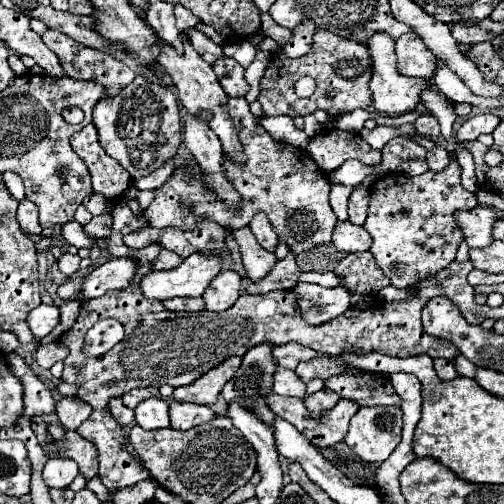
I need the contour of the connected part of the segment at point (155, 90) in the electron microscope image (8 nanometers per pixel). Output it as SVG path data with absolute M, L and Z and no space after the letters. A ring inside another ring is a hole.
M137 75L135 81L121 91L121 95L103 97L93 109L93 125L97 127L99 143L105 153L119 161L134 179L153 173L165 161L173 159L183 141L177 97L173 91L147 81L143 75Z

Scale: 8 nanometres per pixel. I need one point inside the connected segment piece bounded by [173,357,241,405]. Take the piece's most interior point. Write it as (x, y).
(204, 391)

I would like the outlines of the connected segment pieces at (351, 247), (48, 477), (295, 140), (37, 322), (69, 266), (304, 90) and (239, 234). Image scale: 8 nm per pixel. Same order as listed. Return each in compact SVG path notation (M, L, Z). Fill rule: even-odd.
M339 221L333 233L333 245L345 253L367 251L371 247L371 237L363 227L353 225L351 221Z
M53 457L47 461L45 469L43 469L43 479L47 483L47 487L57 487L57 489L65 489L71 485L71 481L77 477L77 463L71 459L61 459L61 457Z
M265 117L261 119L263 129L275 139L275 141L283 141L289 143L293 147L305 147L309 143L307 135L299 135L299 131L295 131L293 119L291 117Z
M39 305L27 317L29 329L37 339L43 339L59 323L59 309L55 305Z
M65 253L65 255L59 259L59 269L61 269L61 273L63 273L63 275L67 275L67 277L75 275L75 273L79 271L79 261L81 261L81 257L79 257L79 255Z
M305 76L298 80L295 84L295 92L299 97L305 98L313 94L315 87L316 84L314 79L309 76Z
M243 227L243 229L235 229L231 231L233 239L237 241L239 245L239 251L241 251L241 259L243 259L243 265L249 273L249 279L251 281L259 281L261 277L265 277L273 267L275 267L275 261L277 257L269 251L265 251L253 237L251 229L249 227Z

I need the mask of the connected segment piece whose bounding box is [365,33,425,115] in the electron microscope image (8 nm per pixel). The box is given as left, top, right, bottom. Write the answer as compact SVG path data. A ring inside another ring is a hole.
M375 33L367 43L371 65L373 65L373 77L369 81L369 89L373 93L373 107L379 113L385 115L401 115L407 111L413 111L419 103L419 95L425 89L425 79L419 77L403 77L397 71L397 59L395 59L395 39L385 33Z

